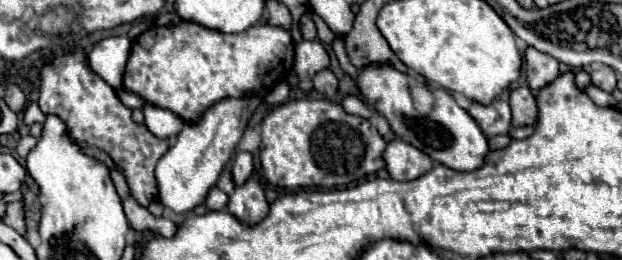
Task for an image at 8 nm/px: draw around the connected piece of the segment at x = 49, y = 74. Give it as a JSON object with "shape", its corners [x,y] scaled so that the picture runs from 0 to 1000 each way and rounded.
{"shape":[[[133,200],[108,204],[87,223],[64,273],[64,423],[84,431],[109,492],[116,538],[154,562],[167,577],[183,631],[196,654],[212,762],[225,792],[238,792],[244,769],[254,762],[254,708],[248,685],[248,646],[260,592],[273,569],[270,531],[251,531],[235,477],[219,477],[212,462],[209,415],[203,415],[186,346],[174,331],[138,238],[140,208]]]}

